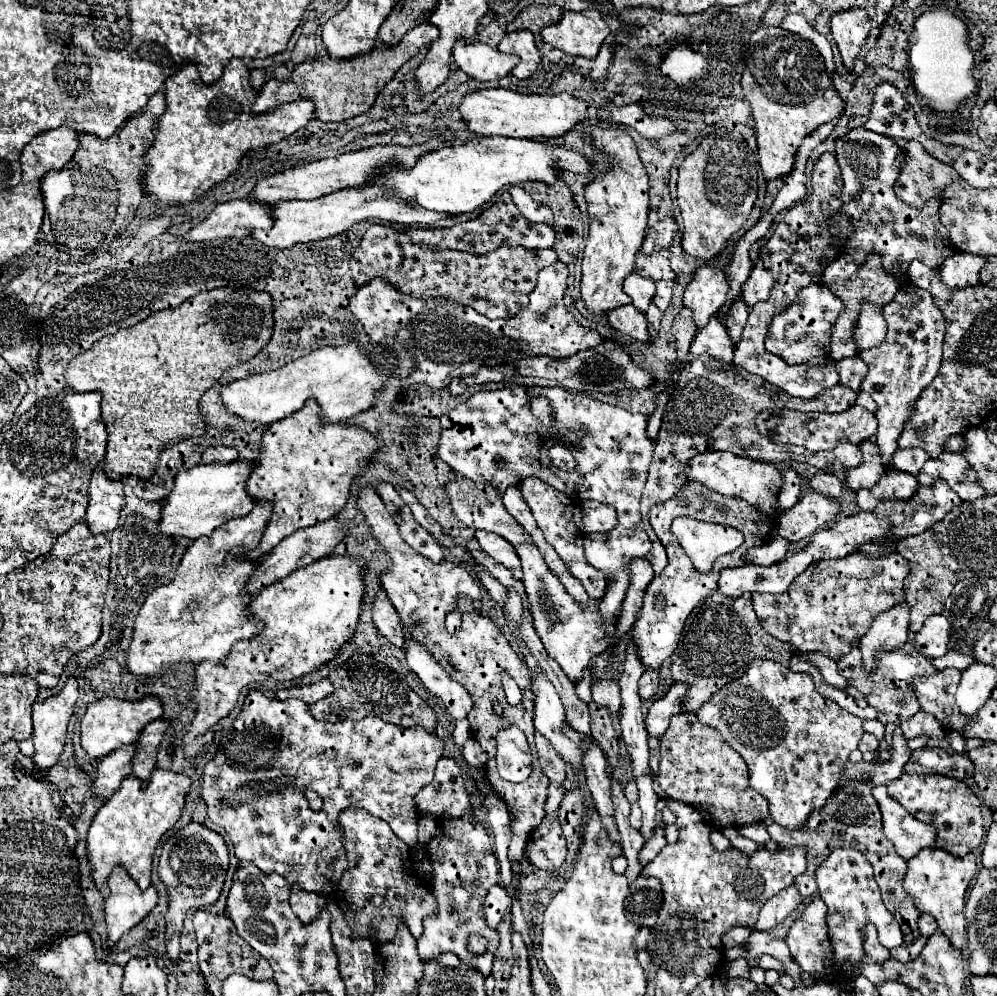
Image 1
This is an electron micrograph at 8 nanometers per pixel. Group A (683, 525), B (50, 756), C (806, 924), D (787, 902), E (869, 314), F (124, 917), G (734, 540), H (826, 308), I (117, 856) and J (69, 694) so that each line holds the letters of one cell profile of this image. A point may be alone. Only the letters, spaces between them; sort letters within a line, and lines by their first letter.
A G
B J
C
D
E
F
H
I

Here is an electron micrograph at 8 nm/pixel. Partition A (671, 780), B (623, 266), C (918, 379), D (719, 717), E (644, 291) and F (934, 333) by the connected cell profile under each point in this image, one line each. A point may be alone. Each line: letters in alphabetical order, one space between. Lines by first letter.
A
B
C F
D
E

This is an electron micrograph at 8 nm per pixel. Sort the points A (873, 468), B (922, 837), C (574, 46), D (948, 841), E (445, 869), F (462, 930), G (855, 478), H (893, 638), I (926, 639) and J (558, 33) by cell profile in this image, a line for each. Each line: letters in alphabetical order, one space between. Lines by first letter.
A G
B
C J
D
E F
H
I

